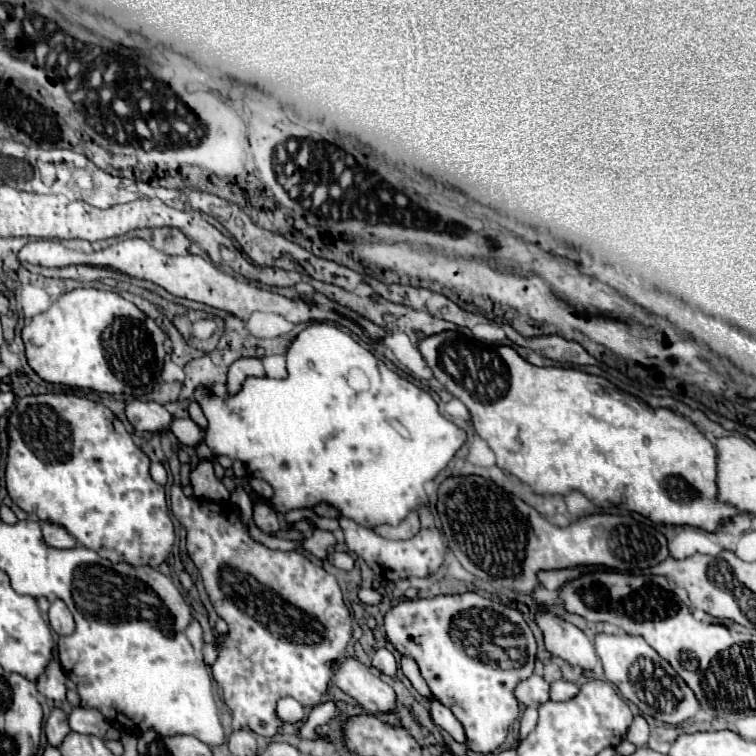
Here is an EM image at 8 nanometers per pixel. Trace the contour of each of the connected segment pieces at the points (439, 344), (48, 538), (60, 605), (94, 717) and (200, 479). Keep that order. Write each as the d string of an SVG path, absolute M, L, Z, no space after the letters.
M456 331L430 335L420 341L418 349L434 371L434 377L470 409L476 433L494 451L496 465L516 475L532 489L538 489L540 495L568 495L570 491L580 491L598 507L616 505L636 511L652 523L690 525L710 533L714 533L722 521L744 515L738 507L718 499L718 451L696 425L688 419L684 421L682 415L670 409L654 409L654 423L650 425L652 407L620 391L604 377L570 367L536 367L524 361L512 347L488 345Z
M42 523L42 535L44 535L44 541L50 547L56 547L56 549L72 549L72 547L76 547L76 539L60 525Z
M54 601L50 605L50 611L48 611L48 617L50 617L50 627L58 633L58 635L72 635L74 633L74 619L70 615L70 609L66 607L64 601Z
M80 707L70 713L70 729L76 733L90 733L90 735L98 735L100 739L106 739L108 727L110 723L100 711Z
M202 461L190 475L194 495L214 501L214 503L226 503L230 497L230 491L224 487L224 483L214 475L212 463Z

